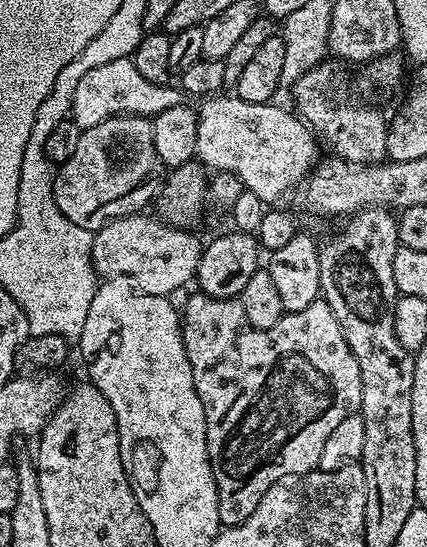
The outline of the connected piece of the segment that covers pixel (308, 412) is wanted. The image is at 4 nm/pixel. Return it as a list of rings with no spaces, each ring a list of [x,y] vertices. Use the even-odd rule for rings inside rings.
[[[200,290],[194,293],[186,298],[185,312],[183,308],[180,313],[181,337],[205,411],[207,454],[217,483],[219,518],[224,527],[230,528],[255,514],[255,506],[271,486],[306,476],[318,467],[323,446],[335,426],[348,415],[360,413],[363,382],[359,362],[323,298],[311,302],[307,310],[286,312],[275,326],[259,330],[247,322],[240,299],[220,300]]]

